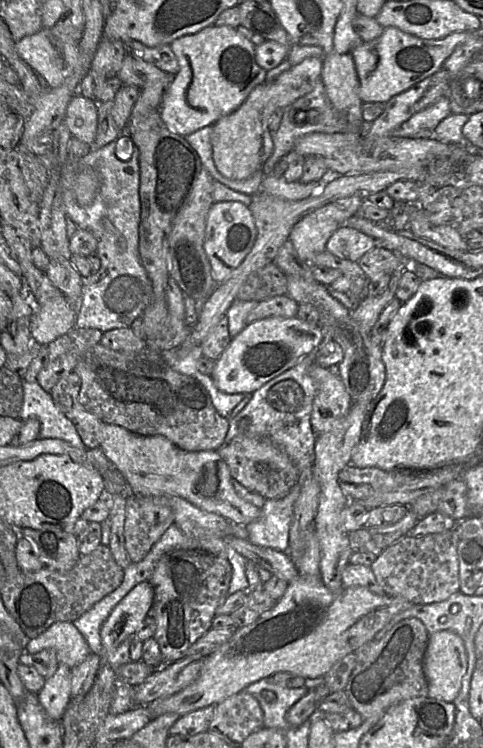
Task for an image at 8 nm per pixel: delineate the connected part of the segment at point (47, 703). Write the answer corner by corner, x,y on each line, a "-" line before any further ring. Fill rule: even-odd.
59,663
57,671
46,679
44,687
38,693
39,703
48,717
61,722
63,714
71,700
72,669

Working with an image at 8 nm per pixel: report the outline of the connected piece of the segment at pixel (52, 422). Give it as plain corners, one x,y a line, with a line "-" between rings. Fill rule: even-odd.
23,381
23,404
18,417
21,421
36,418
40,421
40,438
60,439
77,448
86,448
75,425
57,407
50,393
44,390
37,381

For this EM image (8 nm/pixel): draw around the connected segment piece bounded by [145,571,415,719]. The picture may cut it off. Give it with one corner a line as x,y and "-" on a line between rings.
298,573
272,609
260,614
253,623
238,627
226,643
204,657
200,673
190,685
175,694
146,704
151,718
155,719
165,713
183,716
191,711
216,705
250,684
277,672
290,672
306,679
322,677
340,658
372,640
395,614
415,605
403,598
377,595
359,586
345,587
341,593
335,594
325,586
321,577

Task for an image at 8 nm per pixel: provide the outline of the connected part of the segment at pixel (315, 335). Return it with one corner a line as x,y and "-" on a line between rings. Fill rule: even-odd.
269,317
247,325
234,337
215,361
211,373
215,386
226,394
248,394
295,367
305,356
314,353
324,339
318,325
297,318

